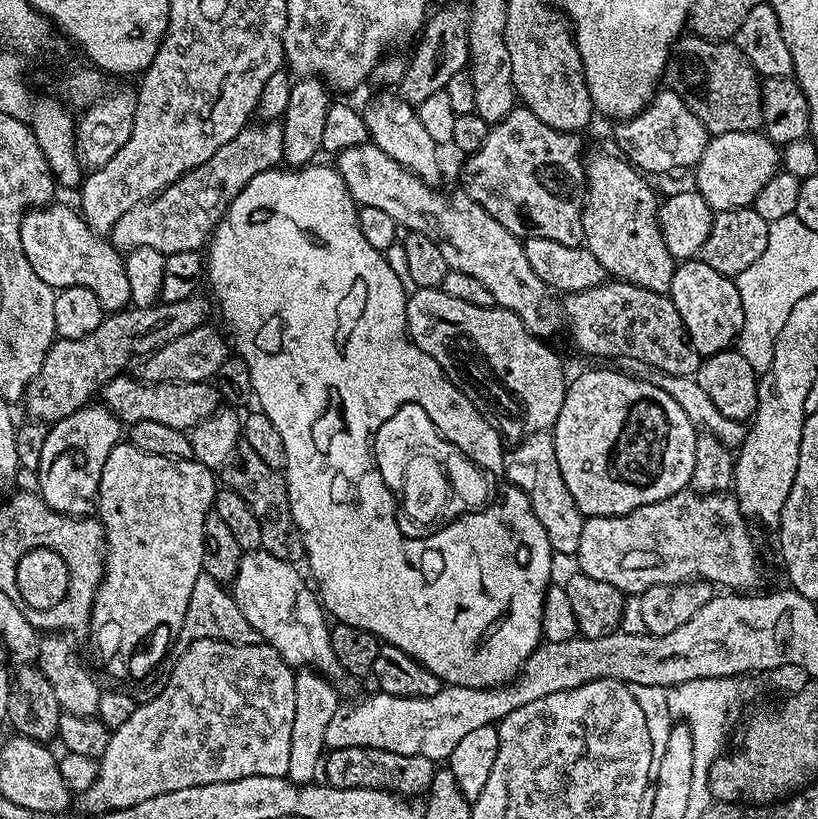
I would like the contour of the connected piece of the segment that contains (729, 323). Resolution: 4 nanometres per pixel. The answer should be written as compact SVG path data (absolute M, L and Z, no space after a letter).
M693 258L677 263L670 295L682 318L688 340L694 350L700 352L701 357L707 358L719 352L727 352L737 343L744 314L742 299L739 298L733 277L718 274L718 270L706 266L706 262Z

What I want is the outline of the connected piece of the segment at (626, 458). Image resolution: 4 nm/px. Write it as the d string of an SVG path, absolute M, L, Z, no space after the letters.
M584 372L577 380L573 379L566 390L566 398L562 402L562 410L558 413L558 422L551 428L554 438L554 454L558 454L558 470L562 470L562 478L574 502L578 502L578 510L585 518L590 516L621 516L630 514L630 510L638 510L638 506L646 506L650 502L662 502L662 498L670 498L670 494L678 494L689 487L694 474L694 458L696 457L696 438L698 429L692 425L688 412L667 392L648 380L639 380L636 376L627 376L624 372Z

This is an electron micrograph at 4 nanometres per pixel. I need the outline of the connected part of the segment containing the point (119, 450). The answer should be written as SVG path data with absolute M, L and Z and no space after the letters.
M121 442L110 450L110 458L106 458L106 466L102 466L102 478L100 479L100 494L98 505L98 519L104 526L104 542L106 555L104 557L104 577L100 588L96 591L96 597L92 599L92 618L90 621L90 633L104 664L120 680L144 680L151 672L160 668L160 663L168 656L168 651L173 651L178 634L182 630L182 622L186 618L186 606L190 602L190 593L194 590L194 582L198 582L200 573L204 571L204 531L206 530L206 518L213 515L218 491L218 476L213 469L202 466L196 460L175 460L174 458L162 458L158 454L146 454L138 450L131 442Z

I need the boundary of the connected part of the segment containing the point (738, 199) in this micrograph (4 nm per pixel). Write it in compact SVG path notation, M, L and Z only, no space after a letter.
M762 132L722 134L709 139L698 165L698 190L714 210L751 207L760 190L779 171L777 143Z

